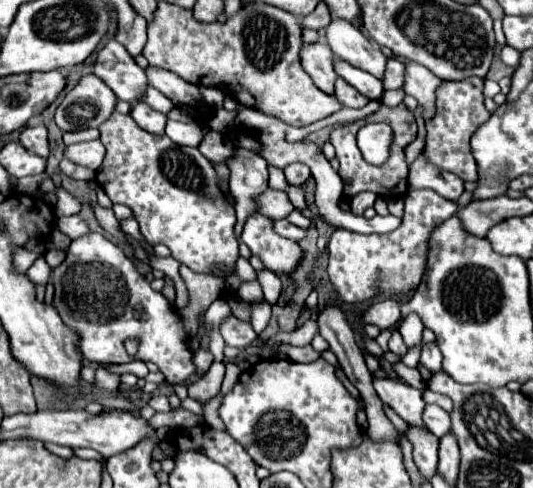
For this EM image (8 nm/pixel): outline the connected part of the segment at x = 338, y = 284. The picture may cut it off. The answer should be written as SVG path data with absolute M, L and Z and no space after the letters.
M409 189L405 193L405 215L403 215L403 223L387 235L361 235L361 233L353 233L353 231L345 231L345 229L337 229L333 231L331 239L329 239L329 279L333 285L333 299L337 299L337 305L351 305L351 303L361 303L367 301L375 295L399 295L405 293L409 289L415 289L421 281L421 275L425 271L425 263L427 263L427 241L429 241L429 233L443 223L445 219L449 219L451 215L455 215L455 211L459 209L457 203L433 193L431 189L421 189L421 191L413 191Z

